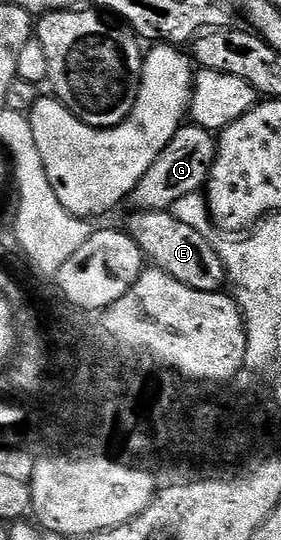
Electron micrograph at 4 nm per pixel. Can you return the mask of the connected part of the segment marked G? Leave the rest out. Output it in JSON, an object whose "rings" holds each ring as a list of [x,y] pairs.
{"rings":[[[184,125],[171,138],[169,145],[161,149],[157,161],[149,165],[149,173],[137,181],[131,190],[129,203],[135,211],[171,211],[181,197],[198,195],[206,188],[207,178],[213,169],[217,139],[203,127]]]}

